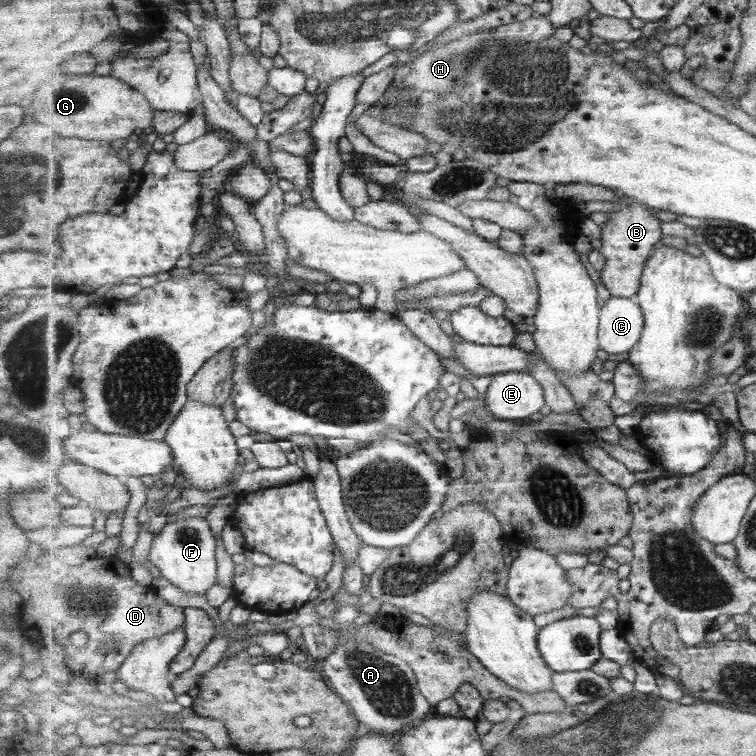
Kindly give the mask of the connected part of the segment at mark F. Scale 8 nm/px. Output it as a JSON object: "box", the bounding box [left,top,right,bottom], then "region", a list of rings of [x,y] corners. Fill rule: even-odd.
{"box":[150,517,218,595],"region":[[[187,517],[165,524],[156,535],[150,552],[150,561],[161,575],[188,594],[206,595],[218,582],[217,539],[202,517]]]}

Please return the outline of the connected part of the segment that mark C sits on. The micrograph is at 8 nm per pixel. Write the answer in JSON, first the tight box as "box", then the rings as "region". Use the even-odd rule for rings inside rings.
{"box":[600,298,644,354],"region":[[[627,298],[606,301],[600,317],[600,345],[608,354],[629,352],[642,340],[644,313],[641,306]]]}

